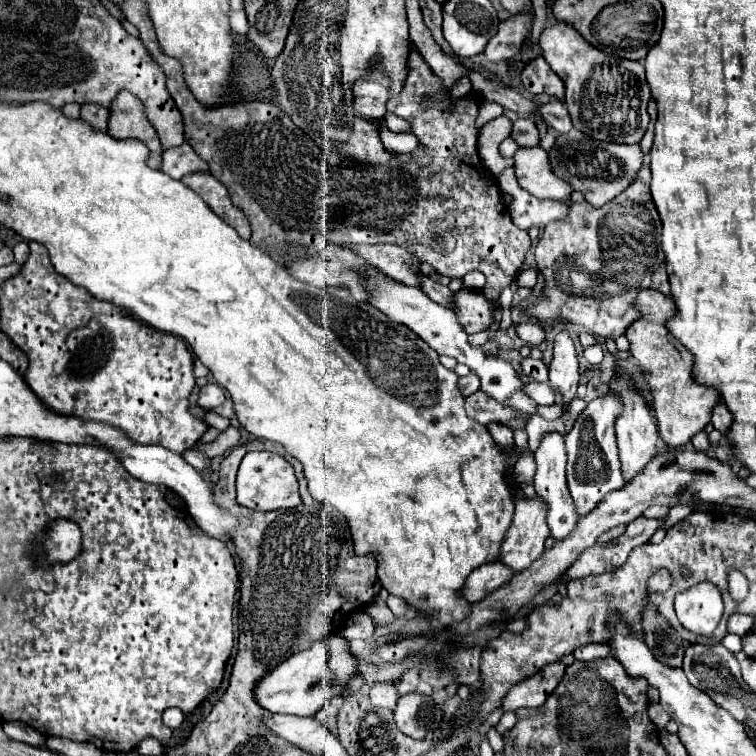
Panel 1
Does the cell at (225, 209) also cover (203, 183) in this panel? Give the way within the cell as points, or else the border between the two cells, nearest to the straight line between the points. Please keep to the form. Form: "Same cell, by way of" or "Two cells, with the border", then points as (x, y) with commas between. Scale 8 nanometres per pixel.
Same cell, by way of (212, 197)

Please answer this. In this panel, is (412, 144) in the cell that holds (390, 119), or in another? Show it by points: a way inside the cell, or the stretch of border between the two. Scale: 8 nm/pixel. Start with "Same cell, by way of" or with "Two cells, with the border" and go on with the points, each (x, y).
Two cells, with the border (384, 120), (389, 130), (391, 130), (391, 132), (396, 132), (397, 134), (407, 134), (411, 132)

